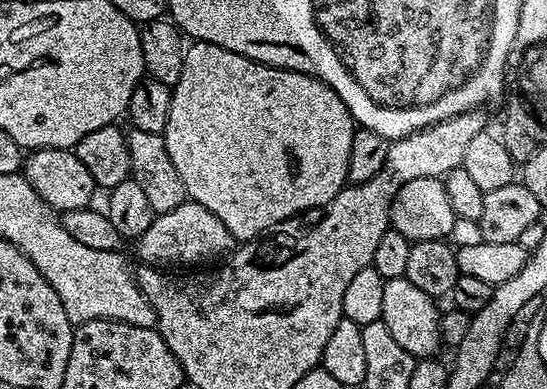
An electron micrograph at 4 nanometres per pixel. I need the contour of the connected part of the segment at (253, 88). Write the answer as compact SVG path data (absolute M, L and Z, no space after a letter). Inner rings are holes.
M191 41L186 46L184 69L180 72L180 80L170 91L172 108L168 112L168 124L164 131L166 151L180 172L180 180L184 180L186 197L189 201L203 205L213 216L224 222L224 227L237 240L254 240L257 234L302 214L305 210L314 210L329 206L331 200L347 185L348 152L352 152L352 136L356 123L350 117L348 108L340 100L340 96L332 88L328 88L319 78L311 78L308 74L298 74L295 70L281 70L278 66L269 66L263 62L252 60L248 56L240 56L240 52L228 52L228 48L220 48L211 42Z

